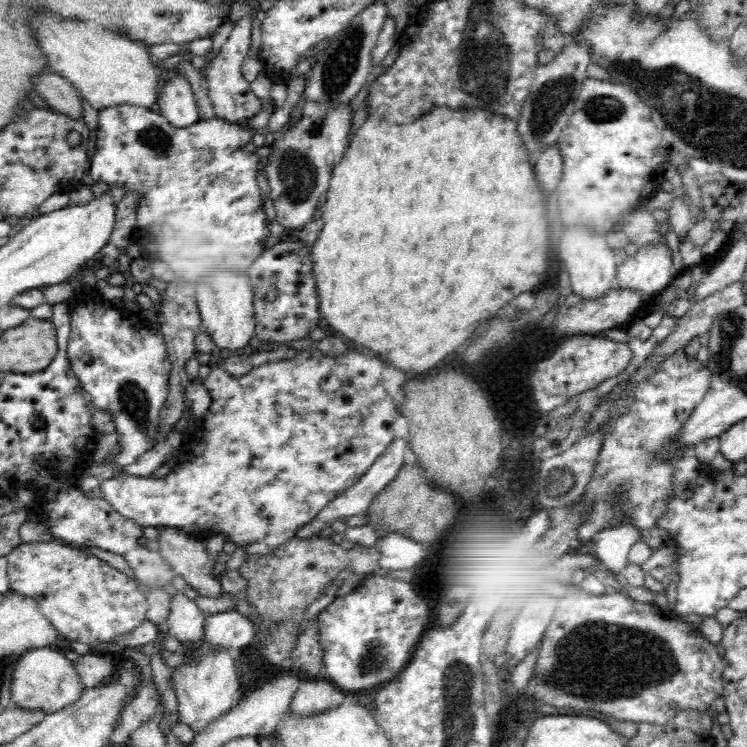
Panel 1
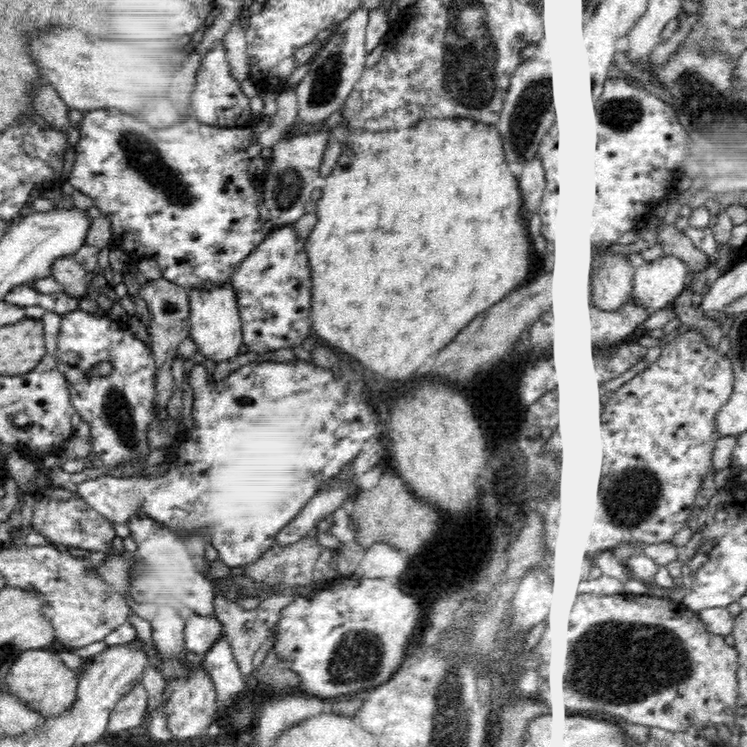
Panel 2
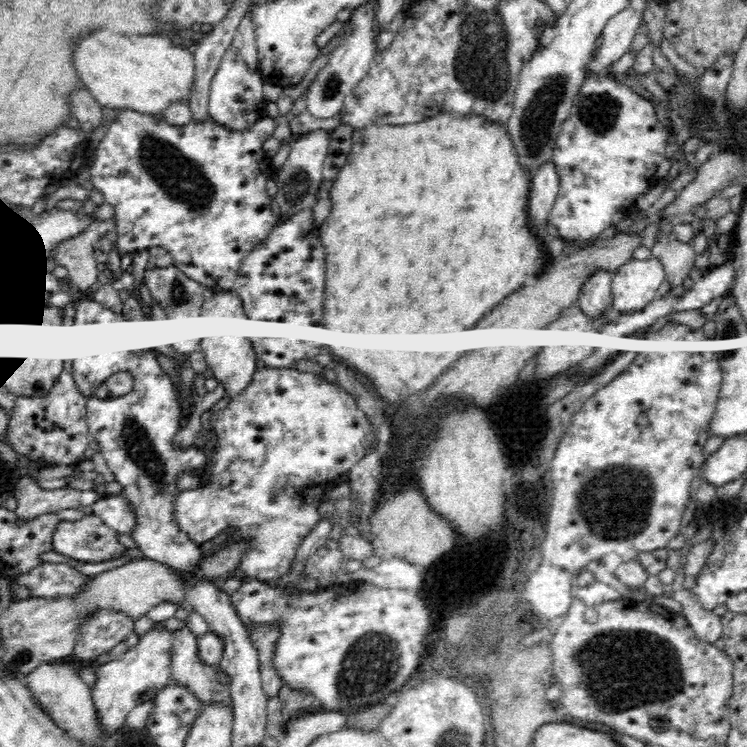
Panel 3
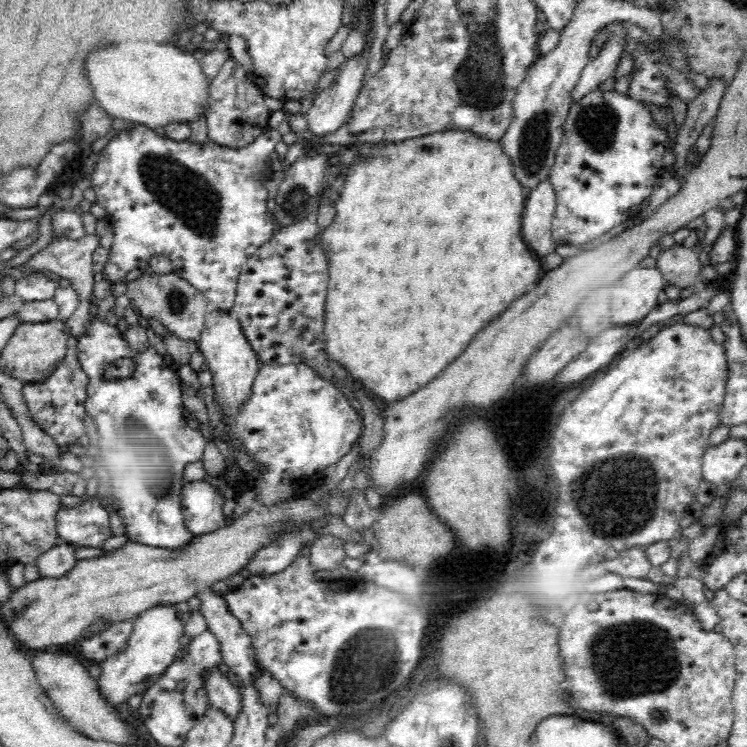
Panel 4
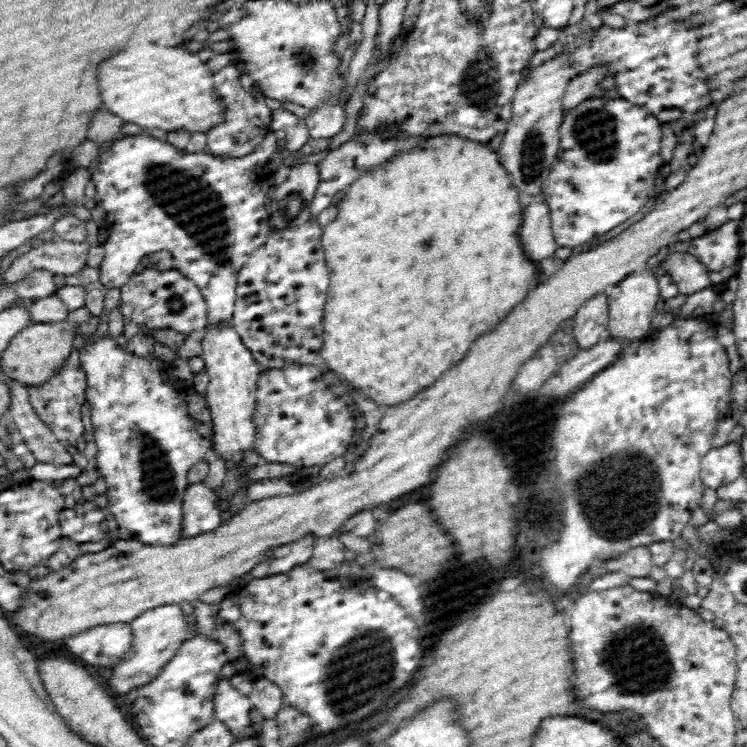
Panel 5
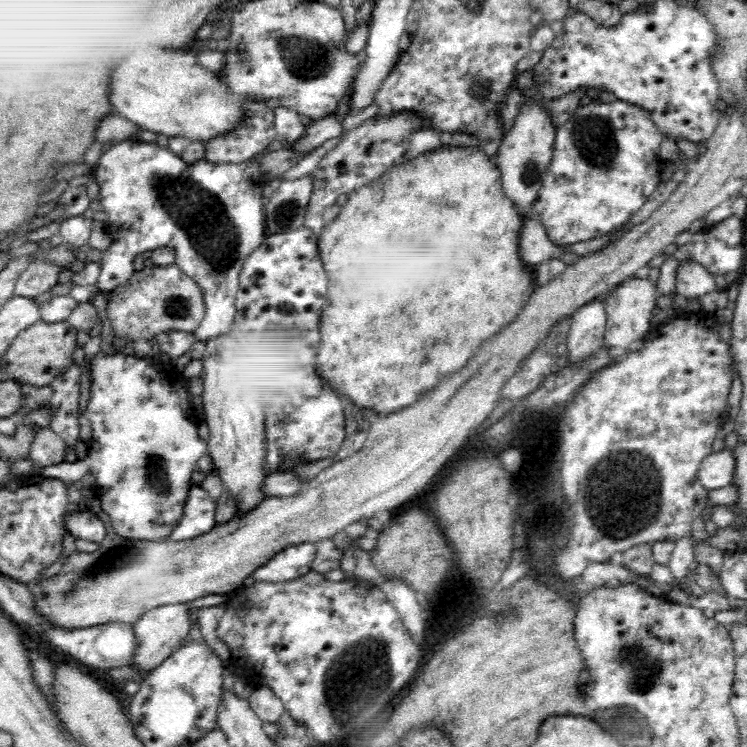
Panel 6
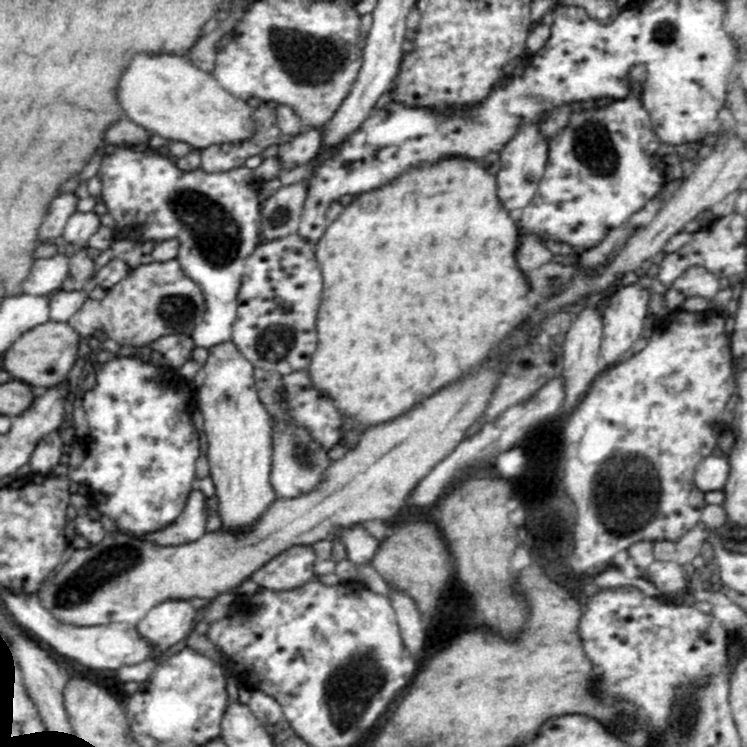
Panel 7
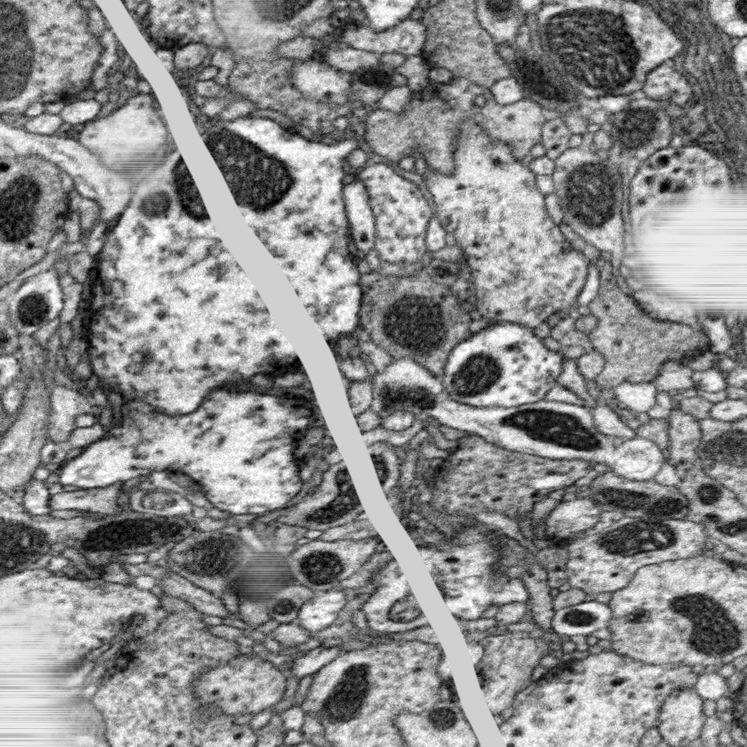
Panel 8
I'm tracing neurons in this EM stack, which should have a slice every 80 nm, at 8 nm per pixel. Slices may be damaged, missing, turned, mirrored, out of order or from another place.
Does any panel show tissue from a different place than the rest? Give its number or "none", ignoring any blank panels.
8

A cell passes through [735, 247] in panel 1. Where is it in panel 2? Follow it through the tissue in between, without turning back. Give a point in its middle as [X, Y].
[740, 280]

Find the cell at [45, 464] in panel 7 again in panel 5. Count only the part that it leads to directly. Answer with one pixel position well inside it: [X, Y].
[47, 447]

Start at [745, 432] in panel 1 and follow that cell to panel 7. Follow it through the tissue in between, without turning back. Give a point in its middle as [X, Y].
[710, 475]

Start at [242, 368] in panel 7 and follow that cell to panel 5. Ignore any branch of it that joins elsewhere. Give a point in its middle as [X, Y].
[232, 396]

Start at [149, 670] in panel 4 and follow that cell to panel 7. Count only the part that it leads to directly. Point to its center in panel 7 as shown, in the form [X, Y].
[172, 621]

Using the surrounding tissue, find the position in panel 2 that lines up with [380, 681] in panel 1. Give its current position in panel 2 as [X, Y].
[364, 681]

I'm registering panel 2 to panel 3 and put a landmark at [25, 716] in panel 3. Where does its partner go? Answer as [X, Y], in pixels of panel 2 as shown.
[15, 704]

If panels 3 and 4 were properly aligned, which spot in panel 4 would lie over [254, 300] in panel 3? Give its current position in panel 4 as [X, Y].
[254, 307]

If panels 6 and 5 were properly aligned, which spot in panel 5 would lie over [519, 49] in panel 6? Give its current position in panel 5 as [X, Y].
[519, 49]

